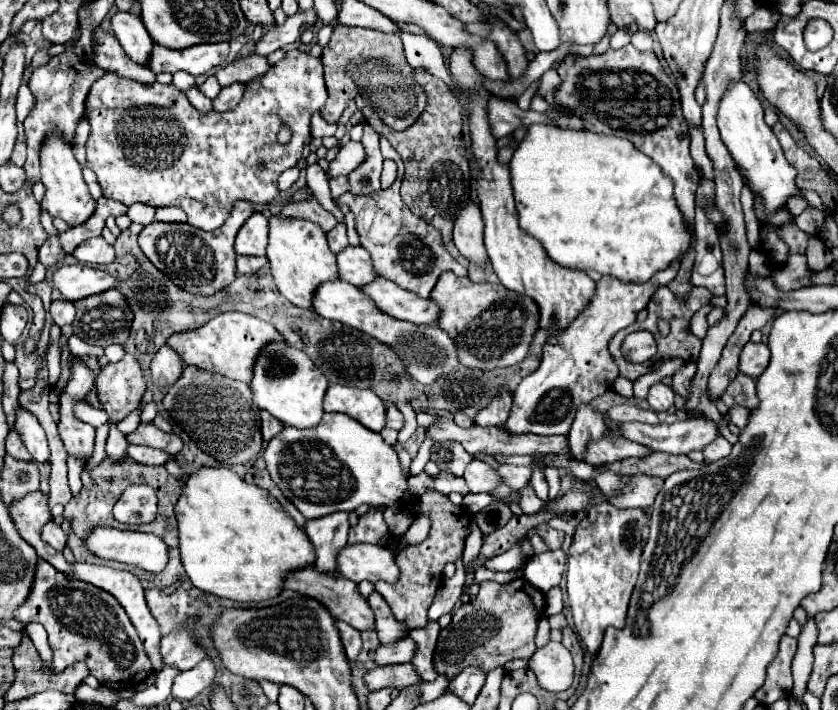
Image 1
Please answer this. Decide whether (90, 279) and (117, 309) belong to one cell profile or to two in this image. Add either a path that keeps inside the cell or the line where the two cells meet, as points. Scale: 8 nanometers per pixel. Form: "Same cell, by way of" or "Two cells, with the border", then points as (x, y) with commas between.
Two cells, with the border (74, 303), (76, 303), (78, 300), (81, 300), (82, 298), (92, 297), (92, 294), (104, 293), (106, 290), (115, 289)

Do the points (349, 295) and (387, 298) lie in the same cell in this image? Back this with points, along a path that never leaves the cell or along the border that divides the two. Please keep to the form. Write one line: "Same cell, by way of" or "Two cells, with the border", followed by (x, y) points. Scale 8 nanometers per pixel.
Two cells, with the border (361, 287), (364, 294), (367, 294), (368, 298), (375, 302), (376, 308), (392, 318), (417, 325), (436, 323)

